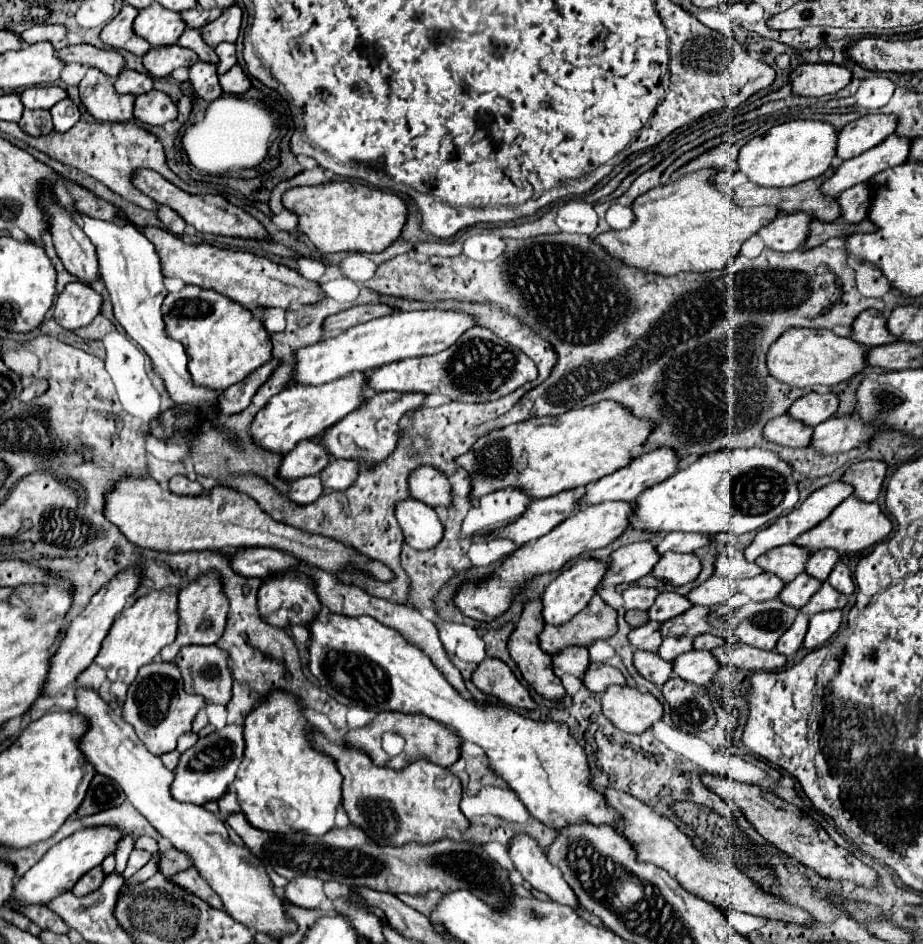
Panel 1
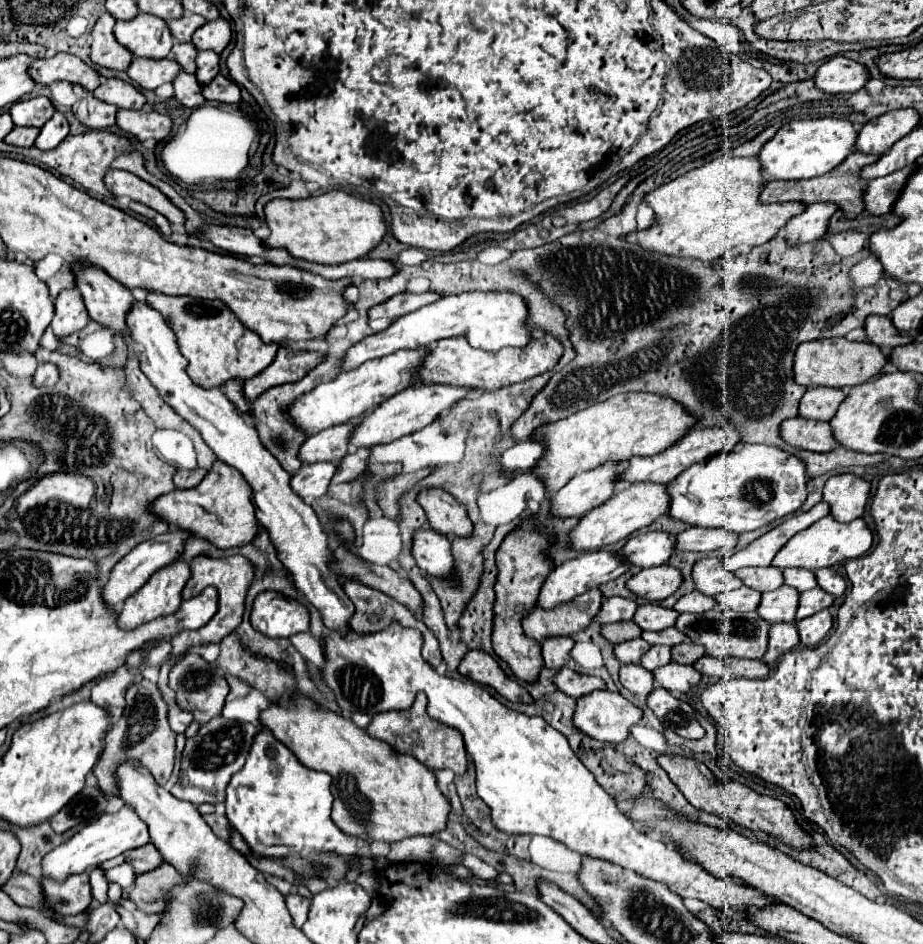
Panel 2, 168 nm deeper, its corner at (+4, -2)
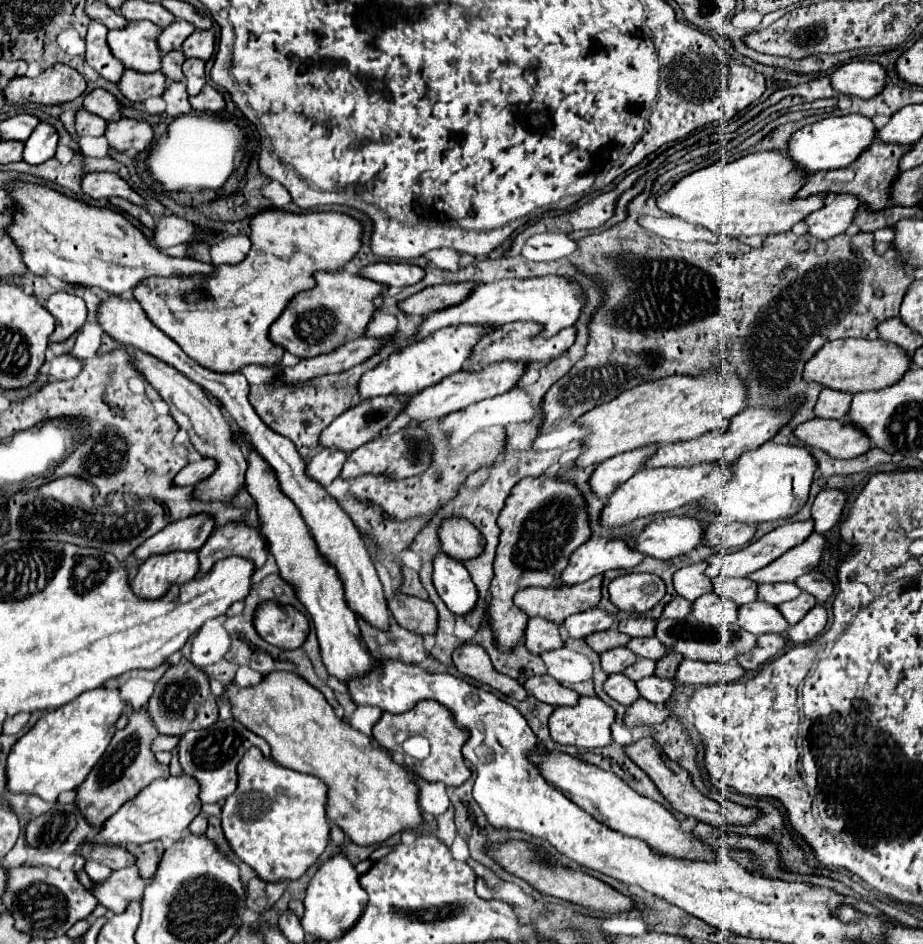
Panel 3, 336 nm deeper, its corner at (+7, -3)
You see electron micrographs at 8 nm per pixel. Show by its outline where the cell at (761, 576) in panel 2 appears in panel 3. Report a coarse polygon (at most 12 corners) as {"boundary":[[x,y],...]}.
{"boundary":[[746,577],[712,579],[714,593],[746,605],[756,599],[758,583]]}

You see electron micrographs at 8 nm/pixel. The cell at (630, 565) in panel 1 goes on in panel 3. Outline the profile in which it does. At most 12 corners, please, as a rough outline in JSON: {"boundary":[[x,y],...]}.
{"boundary":[[660,517],[636,549],[672,559],[702,545],[694,517]]}

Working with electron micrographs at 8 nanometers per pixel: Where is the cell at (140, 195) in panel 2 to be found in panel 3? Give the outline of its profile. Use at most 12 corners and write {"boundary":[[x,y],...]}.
{"boundary":[[86,173],[82,193],[92,199],[144,199],[116,173]]}

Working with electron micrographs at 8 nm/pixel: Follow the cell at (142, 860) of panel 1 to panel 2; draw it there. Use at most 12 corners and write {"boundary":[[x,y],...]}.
{"boundary":[[131,864],[107,870],[107,880],[113,880],[123,890],[135,882]]}

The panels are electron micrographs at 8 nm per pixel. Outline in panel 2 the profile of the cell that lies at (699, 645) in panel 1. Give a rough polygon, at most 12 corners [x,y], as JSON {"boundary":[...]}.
{"boundary":[[681,642],[673,648],[673,660],[695,664],[705,648],[695,642]]}

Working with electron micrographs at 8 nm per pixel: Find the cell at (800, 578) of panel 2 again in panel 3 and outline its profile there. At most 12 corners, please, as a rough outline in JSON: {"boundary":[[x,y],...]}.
{"boundary":[[794,583],[758,587],[758,599],[770,605],[796,599]]}

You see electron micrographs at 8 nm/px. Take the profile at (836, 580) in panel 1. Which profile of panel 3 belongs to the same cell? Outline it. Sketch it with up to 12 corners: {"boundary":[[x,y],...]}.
{"boundary":[[816,571],[802,575],[796,583],[818,603],[832,595],[832,581]]}

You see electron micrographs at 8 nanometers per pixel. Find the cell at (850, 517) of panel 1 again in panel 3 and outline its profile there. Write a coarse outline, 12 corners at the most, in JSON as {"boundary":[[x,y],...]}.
{"boundary":[[812,533],[776,563],[750,573],[756,583],[796,581],[818,565],[826,547]]}

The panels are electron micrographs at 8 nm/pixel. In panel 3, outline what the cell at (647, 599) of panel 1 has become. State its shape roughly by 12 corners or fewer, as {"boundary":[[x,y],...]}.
{"boundary":[[588,609],[564,621],[572,639],[616,627],[614,615]]}

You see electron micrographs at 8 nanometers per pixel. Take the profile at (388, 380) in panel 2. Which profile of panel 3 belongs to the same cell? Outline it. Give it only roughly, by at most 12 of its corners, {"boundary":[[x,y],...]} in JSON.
{"boundary":[[488,325],[442,327],[364,373],[362,399],[410,397],[470,363]]}

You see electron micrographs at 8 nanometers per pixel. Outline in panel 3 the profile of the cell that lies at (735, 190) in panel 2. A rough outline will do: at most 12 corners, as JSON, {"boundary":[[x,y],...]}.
{"boundary":[[782,151],[682,177],[658,207],[720,237],[784,233],[828,195]]}

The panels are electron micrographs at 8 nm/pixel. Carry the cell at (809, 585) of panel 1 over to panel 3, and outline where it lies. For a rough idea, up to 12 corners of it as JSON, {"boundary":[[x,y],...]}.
{"boundary":[[752,601],[738,609],[738,625],[752,635],[788,627],[776,607]]}

